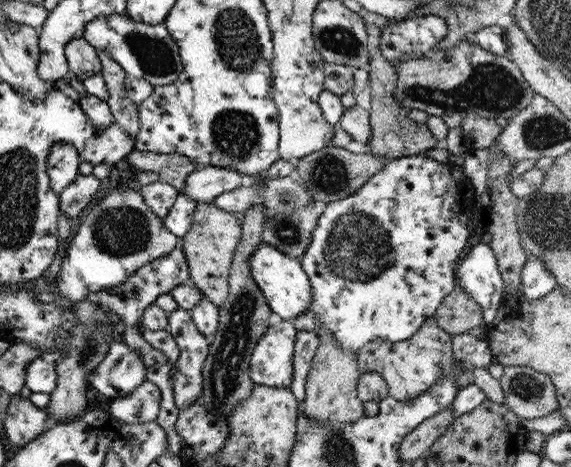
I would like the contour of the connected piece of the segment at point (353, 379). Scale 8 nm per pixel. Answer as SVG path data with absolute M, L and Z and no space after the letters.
M322 322L316 323L314 330L320 342L318 342L316 354L312 358L312 366L310 366L310 371L306 377L306 397L304 397L303 403L304 414L312 420L328 420L328 422L336 422L336 424L357 422L365 415L363 401L357 395L357 385L362 373L358 367L357 353L352 352L352 350L342 350L342 346L336 342L332 332Z

